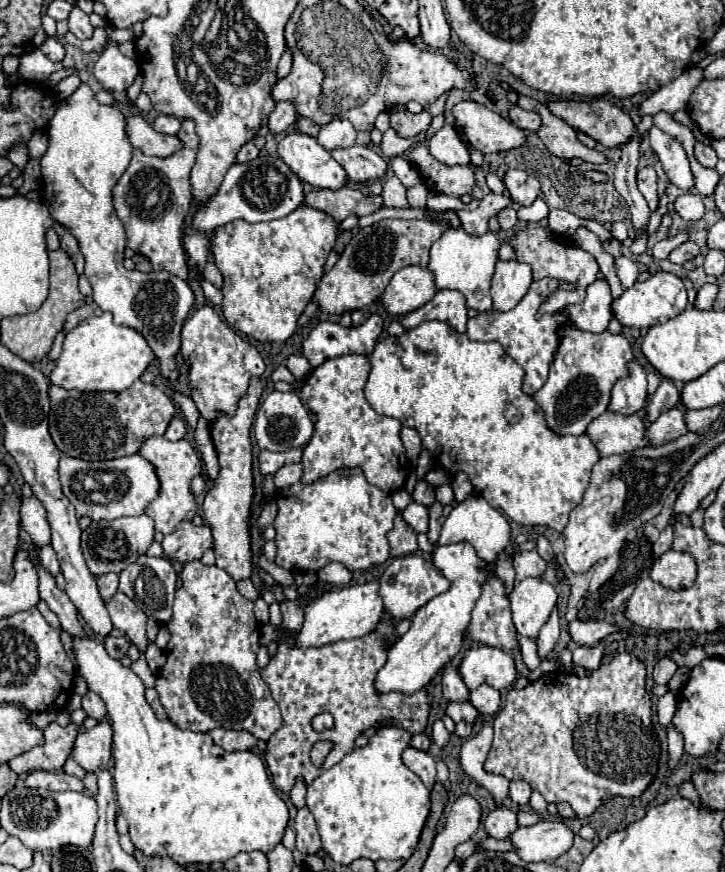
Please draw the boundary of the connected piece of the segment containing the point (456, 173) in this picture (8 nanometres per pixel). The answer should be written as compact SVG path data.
M419 144L413 146L407 154L407 160L417 172L421 174L423 180L431 180L431 190L437 194L461 198L465 194L471 194L475 188L475 168L473 164L463 164L463 166L447 166L437 162L427 146Z

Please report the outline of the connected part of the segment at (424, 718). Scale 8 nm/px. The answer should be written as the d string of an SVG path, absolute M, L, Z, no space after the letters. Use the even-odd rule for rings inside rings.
M381 622L373 632L363 638L339 640L319 648L293 648L289 640L281 640L275 656L261 670L261 678L269 684L273 700L281 708L283 724L281 728L267 740L265 748L265 764L271 772L275 788L281 792L291 792L297 778L303 778L309 786L325 768L341 762L345 754L353 752L355 738L363 734L367 728L401 728L405 732L421 734L427 728L429 712L433 696L421 688L421 692L413 692L413 696L405 696L401 692L377 692L373 688L377 672L385 666L385 652L389 644L397 642L395 624ZM329 712L335 718L335 726L325 732L317 732L311 726L311 720L317 714ZM331 740L335 748L325 758L323 766L315 766L309 760L309 752L315 742Z

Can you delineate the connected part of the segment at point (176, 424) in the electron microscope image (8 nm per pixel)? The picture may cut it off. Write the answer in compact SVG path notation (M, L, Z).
M173 418L173 422L169 424L169 428L165 432L165 438L167 440L183 440L185 432L187 432L187 424L181 418Z

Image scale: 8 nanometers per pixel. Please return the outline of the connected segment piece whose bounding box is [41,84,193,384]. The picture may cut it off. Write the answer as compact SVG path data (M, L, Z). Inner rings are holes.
M81 84L67 100L57 102L55 116L49 122L49 148L41 158L41 176L43 176L43 188L41 188L41 200L47 204L51 216L63 224L81 246L81 252L85 256L85 276L89 278L93 286L93 300L95 304L113 314L113 320L121 326L129 326L141 336L145 336L149 348L153 348L153 356L157 360L161 376L177 384L181 372L177 364L177 356L181 350L181 326L193 306L193 292L189 284L171 272L149 272L143 274L139 270L127 270L123 266L123 250L125 250L125 230L121 220L117 218L113 204L111 204L111 188L113 184L123 176L131 162L133 146L127 140L125 134L125 116L117 106L103 106L95 100L95 92Z

